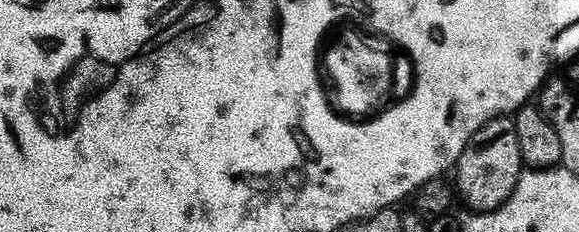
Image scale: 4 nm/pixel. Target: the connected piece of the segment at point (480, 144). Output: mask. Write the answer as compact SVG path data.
M503 118L488 122L488 126L480 129L472 138L457 162L456 188L460 193L461 203L463 200L475 213L495 212L497 208L503 208L508 198L512 198L523 171L520 138L516 138L513 119Z

